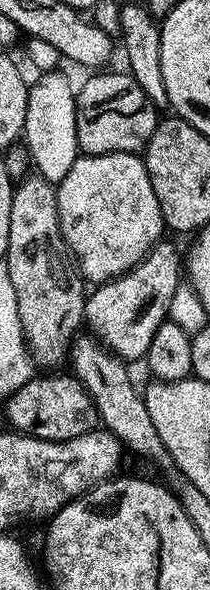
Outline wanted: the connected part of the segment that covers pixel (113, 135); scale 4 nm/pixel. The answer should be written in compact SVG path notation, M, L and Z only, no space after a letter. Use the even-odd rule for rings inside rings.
M95 72L86 79L89 84L89 88L84 88L83 85L78 87L77 93L81 95L81 100L75 100L76 108L83 108L85 104L85 110L81 110L81 128L77 130L77 140L79 141L79 149L83 154L139 154L146 151L149 140L153 136L155 127L159 125L161 118L157 113L157 107L149 100L149 96L145 96L145 92L137 92L137 83L132 80L130 73L127 72ZM113 84L129 84L127 92L125 92L125 102L119 104L117 100L117 106L115 106L115 98L113 100L107 100L105 106L97 108L93 102L95 102L95 92L111 92Z

